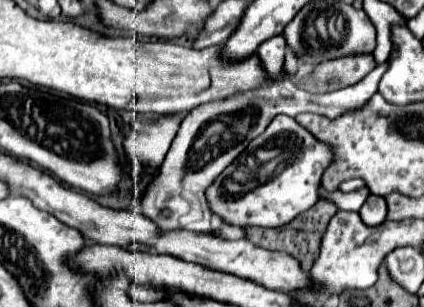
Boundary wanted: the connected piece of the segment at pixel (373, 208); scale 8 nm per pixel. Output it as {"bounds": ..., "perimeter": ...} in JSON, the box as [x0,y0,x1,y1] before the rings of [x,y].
{"bounds":[359,194,387,226],"perimeter":[[[371,194],[371,196],[367,198],[367,202],[361,206],[359,214],[361,214],[361,218],[363,218],[363,222],[365,222],[367,226],[377,226],[377,224],[381,224],[381,222],[387,218],[387,202],[385,202],[385,198]]]}

